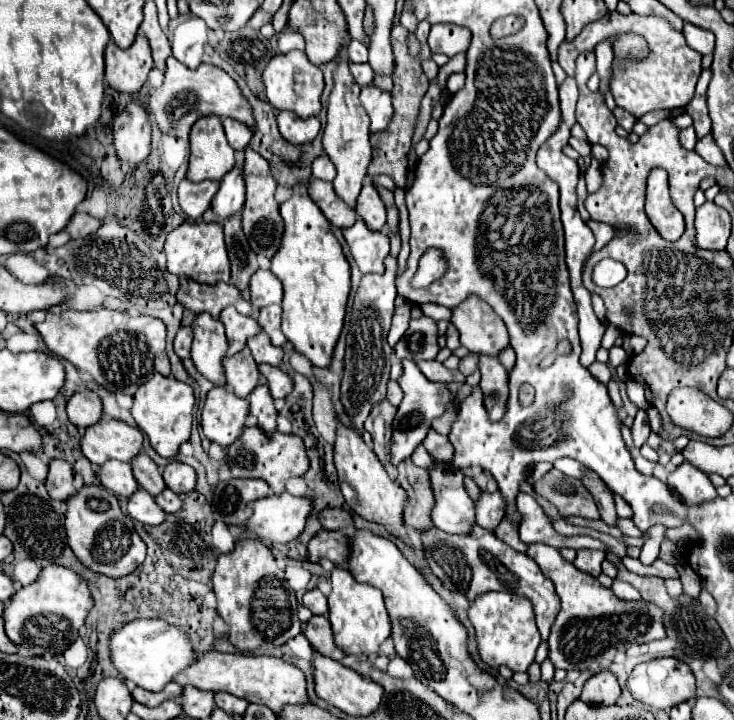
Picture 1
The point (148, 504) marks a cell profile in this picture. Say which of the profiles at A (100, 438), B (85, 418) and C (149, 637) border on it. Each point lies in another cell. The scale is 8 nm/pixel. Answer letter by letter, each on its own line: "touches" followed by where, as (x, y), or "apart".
A: apart
B: apart
C: apart

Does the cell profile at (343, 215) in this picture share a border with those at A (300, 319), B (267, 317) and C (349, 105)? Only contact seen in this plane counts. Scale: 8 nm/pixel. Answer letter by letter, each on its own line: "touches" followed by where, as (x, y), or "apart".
A: touches (317, 206)
B: apart
C: touches (340, 197)

